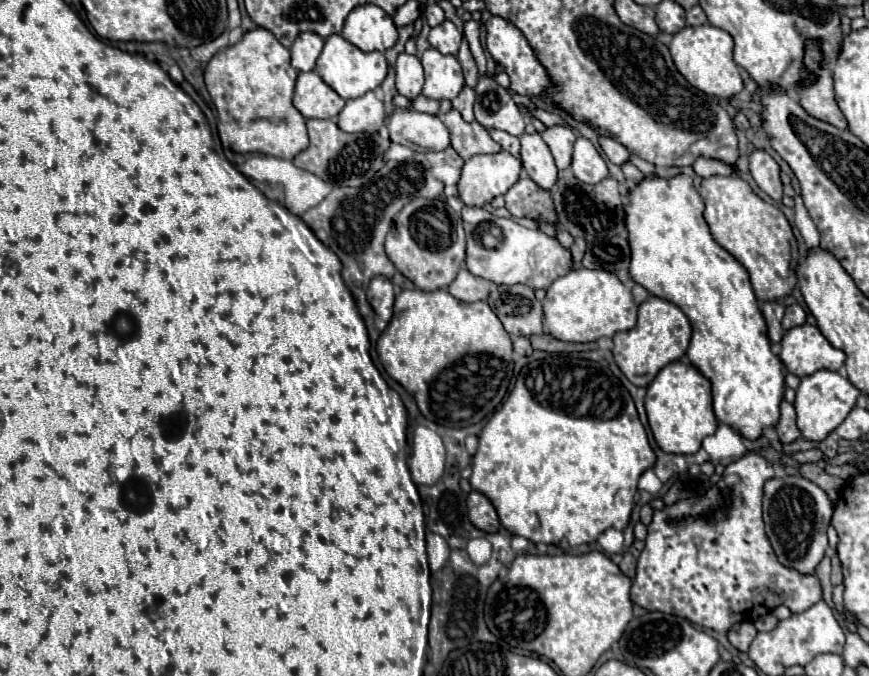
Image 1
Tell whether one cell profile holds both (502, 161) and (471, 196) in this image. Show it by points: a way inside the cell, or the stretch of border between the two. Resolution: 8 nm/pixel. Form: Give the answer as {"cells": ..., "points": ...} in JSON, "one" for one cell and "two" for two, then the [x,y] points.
{"cells":"one","points":[[483,178]]}

